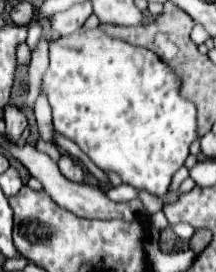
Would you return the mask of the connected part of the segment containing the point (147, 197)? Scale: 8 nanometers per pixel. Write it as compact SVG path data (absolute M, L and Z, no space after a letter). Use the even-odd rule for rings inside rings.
M144 190L140 191L139 199L143 203L145 209L151 214L155 214L162 210L163 204L159 197L152 195Z

